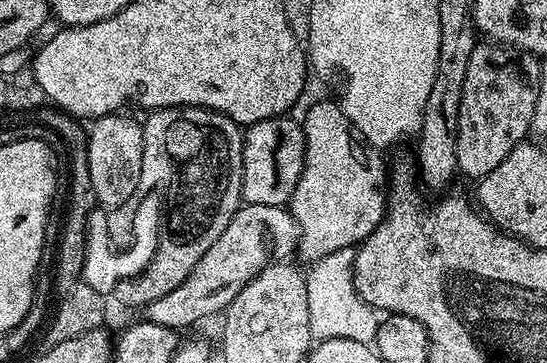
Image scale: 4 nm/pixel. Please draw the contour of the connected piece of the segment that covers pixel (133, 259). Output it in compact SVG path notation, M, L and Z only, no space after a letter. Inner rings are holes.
M146 191L142 196L138 199L140 202L133 212L133 224L138 229L135 232L133 246L125 252L125 258L115 252L113 248L108 211L104 207L96 206L87 217L85 268L83 269L82 281L102 296L114 293L116 284L120 283L121 280L140 274L152 262L155 255L159 243L162 198L155 191Z

